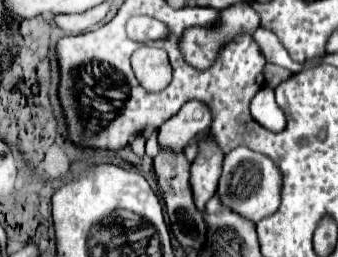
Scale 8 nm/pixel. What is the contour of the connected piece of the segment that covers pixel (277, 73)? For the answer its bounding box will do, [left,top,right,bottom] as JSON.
[263,64,291,88]

